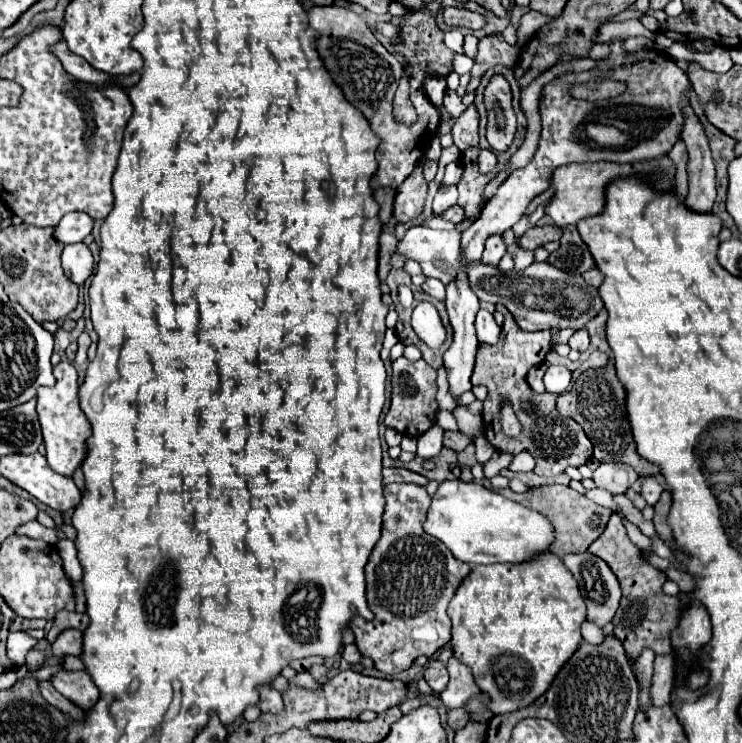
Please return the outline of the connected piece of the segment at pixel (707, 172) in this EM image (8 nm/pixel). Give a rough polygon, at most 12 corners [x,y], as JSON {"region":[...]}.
{"region":[[689,100],[681,138],[689,152],[685,204],[711,212],[715,166],[709,140]]}

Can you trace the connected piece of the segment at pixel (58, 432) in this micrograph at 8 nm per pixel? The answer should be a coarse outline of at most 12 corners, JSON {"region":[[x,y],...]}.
{"region":[[53,366],[37,392],[49,466],[71,476],[91,426],[79,408],[75,366]]}

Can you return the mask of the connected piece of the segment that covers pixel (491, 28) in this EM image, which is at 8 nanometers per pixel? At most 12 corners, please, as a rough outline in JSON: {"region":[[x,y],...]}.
{"region":[[485,14],[487,26],[473,32],[477,38],[503,32],[507,20],[495,14]]}

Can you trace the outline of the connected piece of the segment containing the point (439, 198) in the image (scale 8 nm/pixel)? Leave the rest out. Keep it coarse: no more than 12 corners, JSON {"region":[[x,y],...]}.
{"region":[[441,184],[433,198],[433,214],[457,204],[457,186]]}

